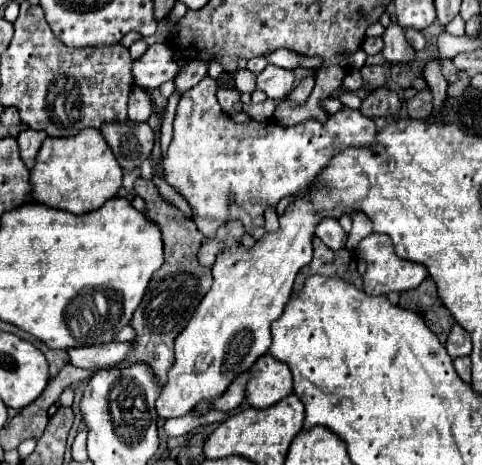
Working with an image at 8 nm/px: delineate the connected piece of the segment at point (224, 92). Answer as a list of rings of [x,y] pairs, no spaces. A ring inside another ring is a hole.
[[[220,88],[216,96],[218,96],[218,102],[220,102],[220,106],[224,108],[226,114],[234,116],[234,114],[240,114],[242,112],[240,94],[234,88]]]

